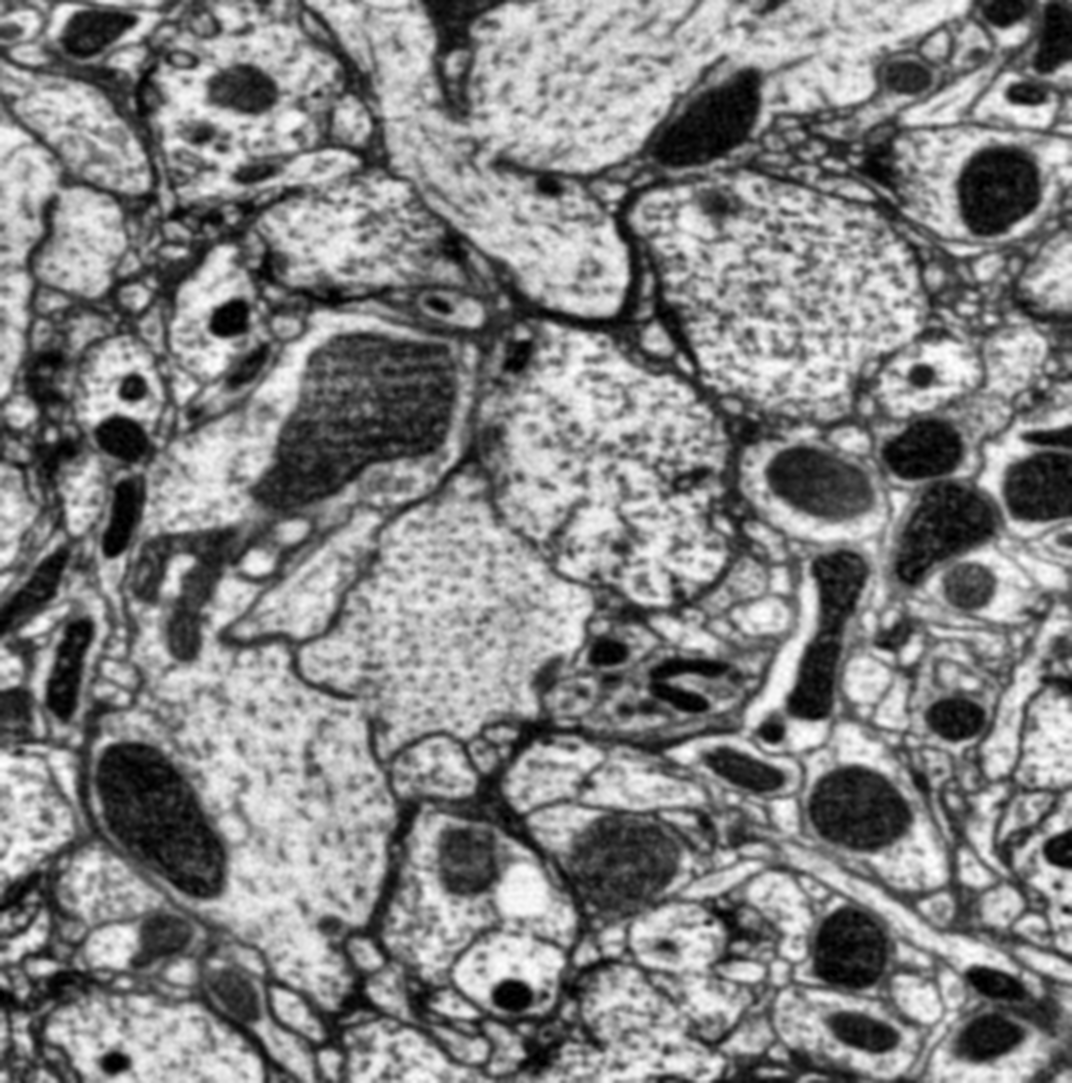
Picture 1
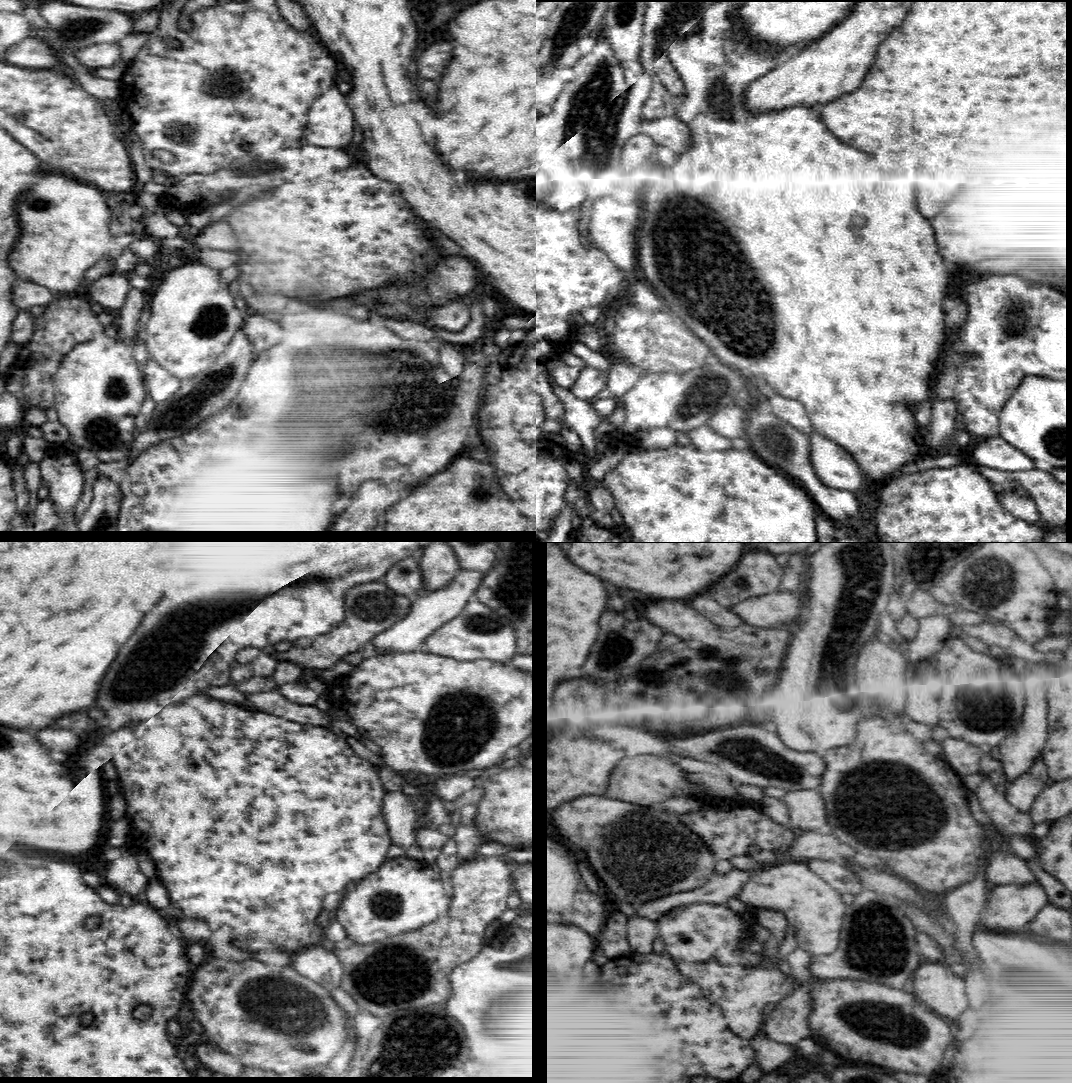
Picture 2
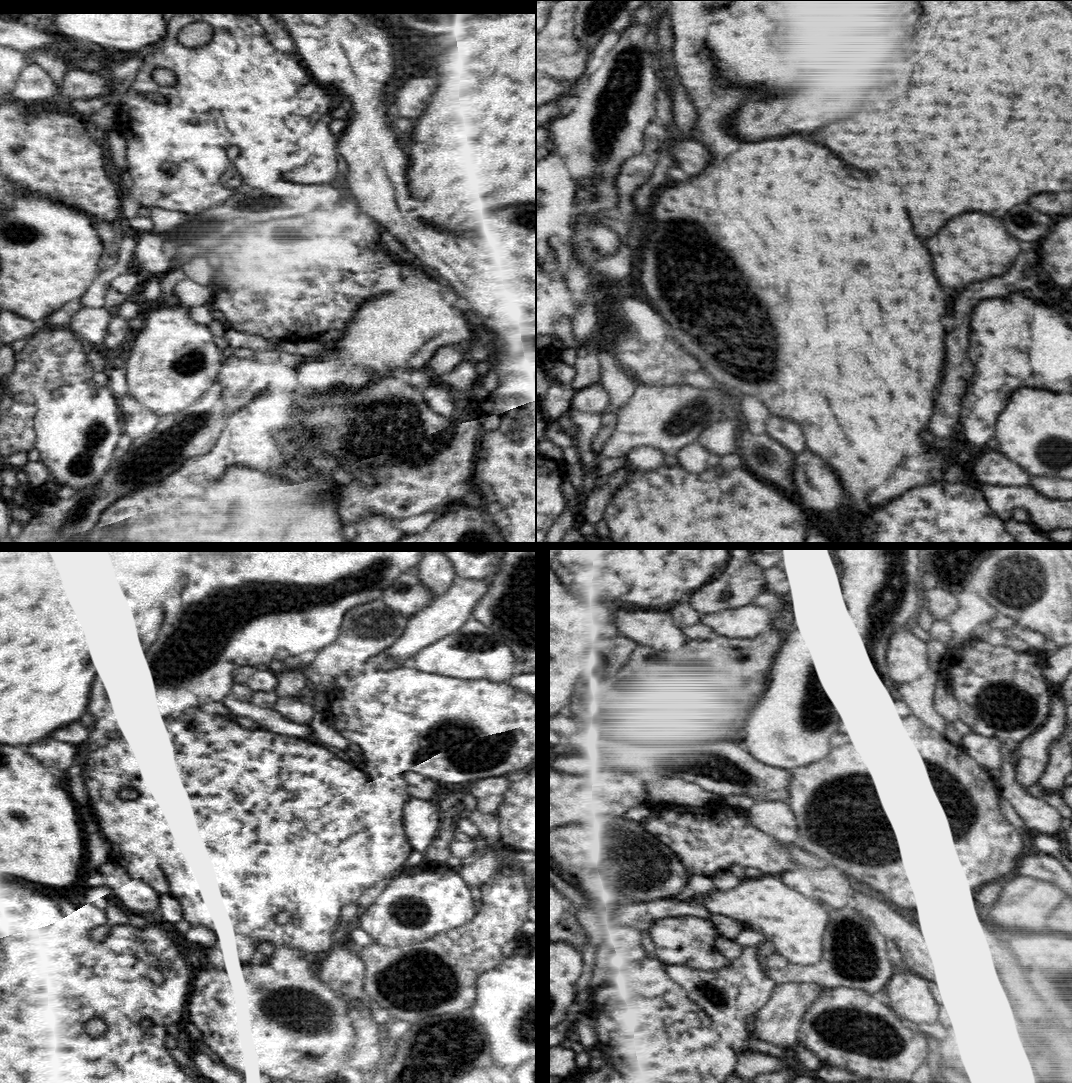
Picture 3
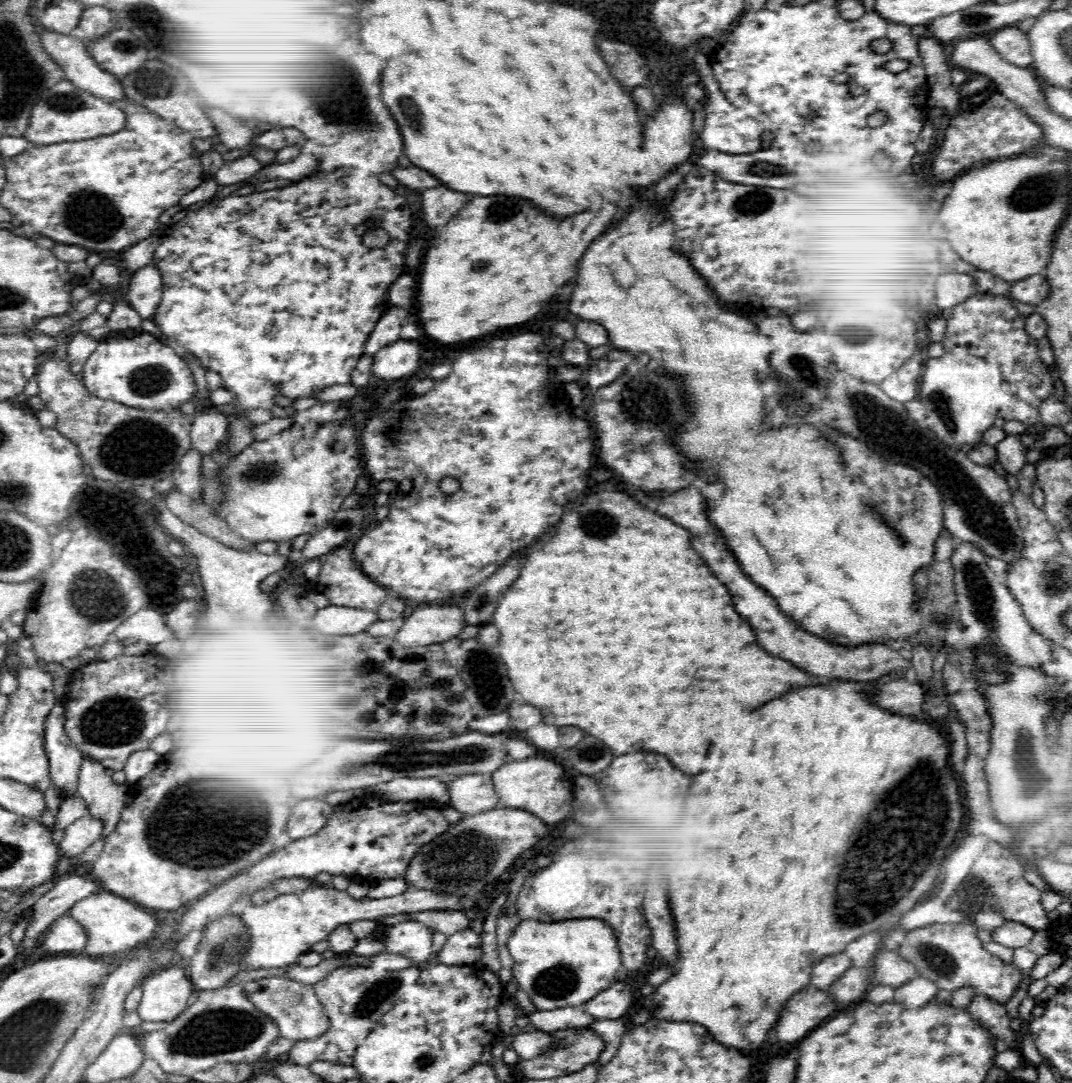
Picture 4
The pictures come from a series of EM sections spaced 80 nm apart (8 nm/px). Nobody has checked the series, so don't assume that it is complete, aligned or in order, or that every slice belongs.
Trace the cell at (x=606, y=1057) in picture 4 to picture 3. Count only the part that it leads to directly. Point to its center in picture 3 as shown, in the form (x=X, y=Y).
(x=1045, y=515)

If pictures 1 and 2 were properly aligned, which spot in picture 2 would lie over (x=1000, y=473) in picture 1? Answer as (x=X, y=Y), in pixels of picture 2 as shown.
(x=465, y=1000)

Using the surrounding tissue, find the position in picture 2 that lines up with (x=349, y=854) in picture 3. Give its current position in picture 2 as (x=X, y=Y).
(x=327, y=848)

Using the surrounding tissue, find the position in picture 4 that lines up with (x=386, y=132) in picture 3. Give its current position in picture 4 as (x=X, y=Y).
(x=651, y=98)

